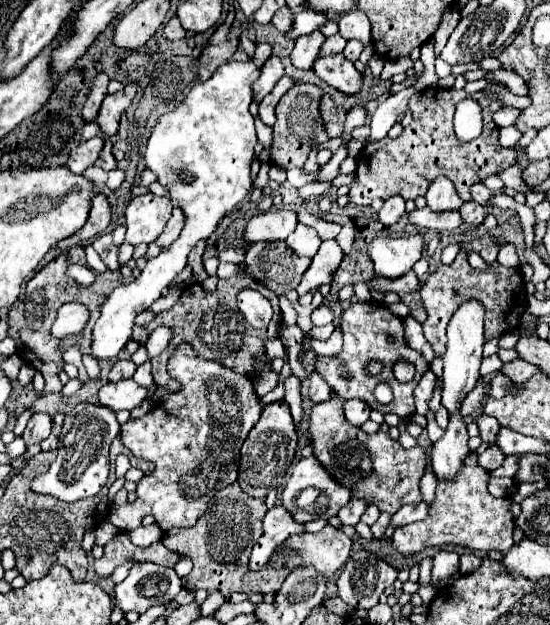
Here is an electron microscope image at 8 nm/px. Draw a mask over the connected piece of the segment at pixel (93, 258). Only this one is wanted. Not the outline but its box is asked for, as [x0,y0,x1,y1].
[85,244,107,272]

